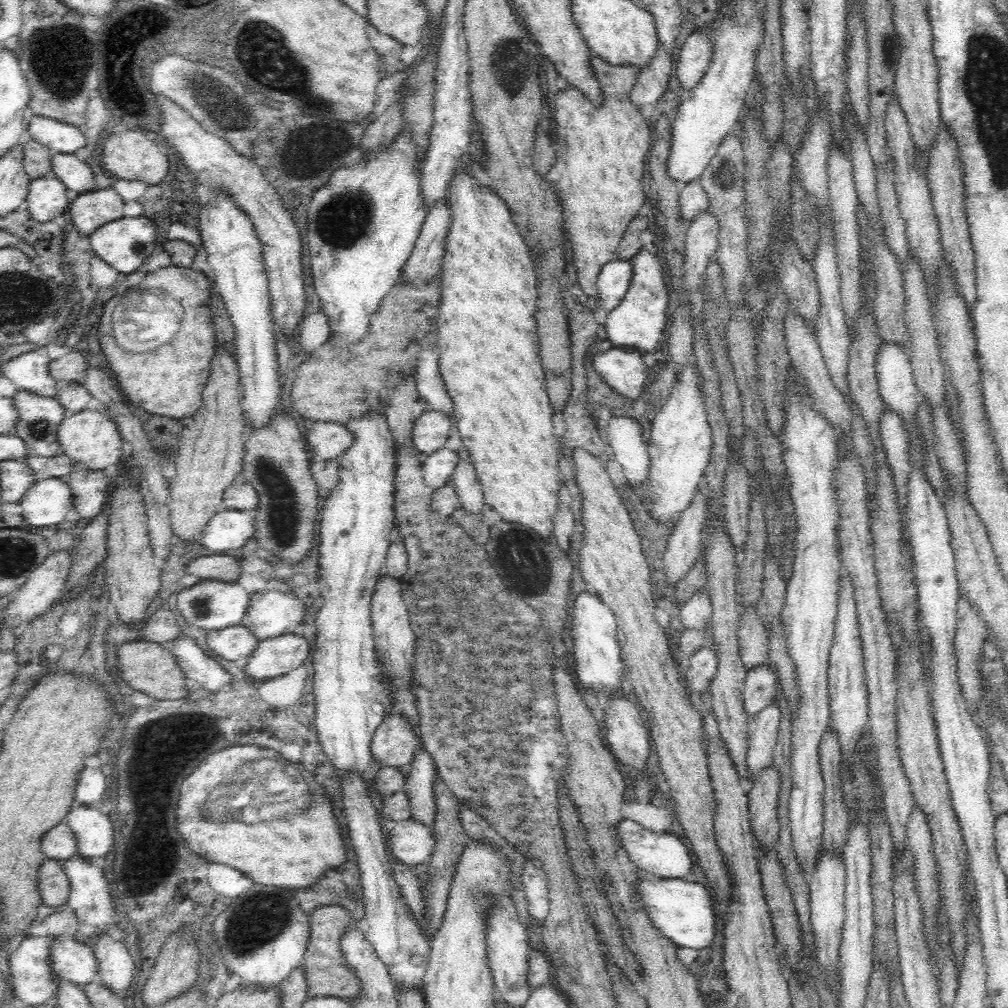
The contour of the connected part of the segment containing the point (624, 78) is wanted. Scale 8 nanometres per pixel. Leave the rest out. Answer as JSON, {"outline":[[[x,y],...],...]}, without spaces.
{"outline":[[[590,56],[595,78],[602,89],[602,100],[592,104],[572,84],[556,92],[552,105],[554,130],[558,133],[554,145],[554,166],[548,171],[545,179],[554,189],[563,210],[563,226],[571,243],[572,261],[576,268],[577,280],[586,296],[596,296],[596,278],[604,264],[616,261],[616,248],[626,230],[626,226],[636,218],[638,210],[643,208],[644,191],[642,191],[642,174],[644,174],[644,158],[650,150],[651,129],[644,120],[642,111],[629,97],[632,86],[636,83],[641,68],[633,64],[610,64],[599,56]]]}

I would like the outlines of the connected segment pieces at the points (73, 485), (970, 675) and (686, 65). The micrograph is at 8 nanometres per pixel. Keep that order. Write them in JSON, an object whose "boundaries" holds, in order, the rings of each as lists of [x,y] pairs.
{"boundaries":[[[[77,468],[77,471],[70,474],[68,487],[71,489],[72,494],[72,508],[80,518],[79,523],[87,523],[87,521],[96,518],[104,510],[111,484],[112,480],[106,477],[104,471],[88,471]]],[[[964,595],[958,599],[956,618],[955,649],[958,680],[967,709],[975,718],[981,698],[976,660],[980,648],[983,648],[986,641],[986,627],[976,607]]],[[[708,28],[692,31],[692,34],[685,38],[679,54],[676,66],[678,84],[682,90],[694,89],[702,79],[710,60]]]]}

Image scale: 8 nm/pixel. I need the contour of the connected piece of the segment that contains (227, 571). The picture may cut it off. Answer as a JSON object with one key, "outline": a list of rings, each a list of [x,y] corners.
{"outline":[[[228,554],[200,556],[190,560],[186,566],[186,574],[192,574],[202,581],[224,580],[236,581],[238,578],[239,562]]]}

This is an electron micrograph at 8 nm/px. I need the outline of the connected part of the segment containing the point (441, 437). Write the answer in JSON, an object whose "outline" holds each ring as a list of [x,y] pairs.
{"outline":[[[424,412],[413,425],[413,448],[422,457],[432,455],[444,447],[452,433],[453,426],[448,416],[442,412]]]}

